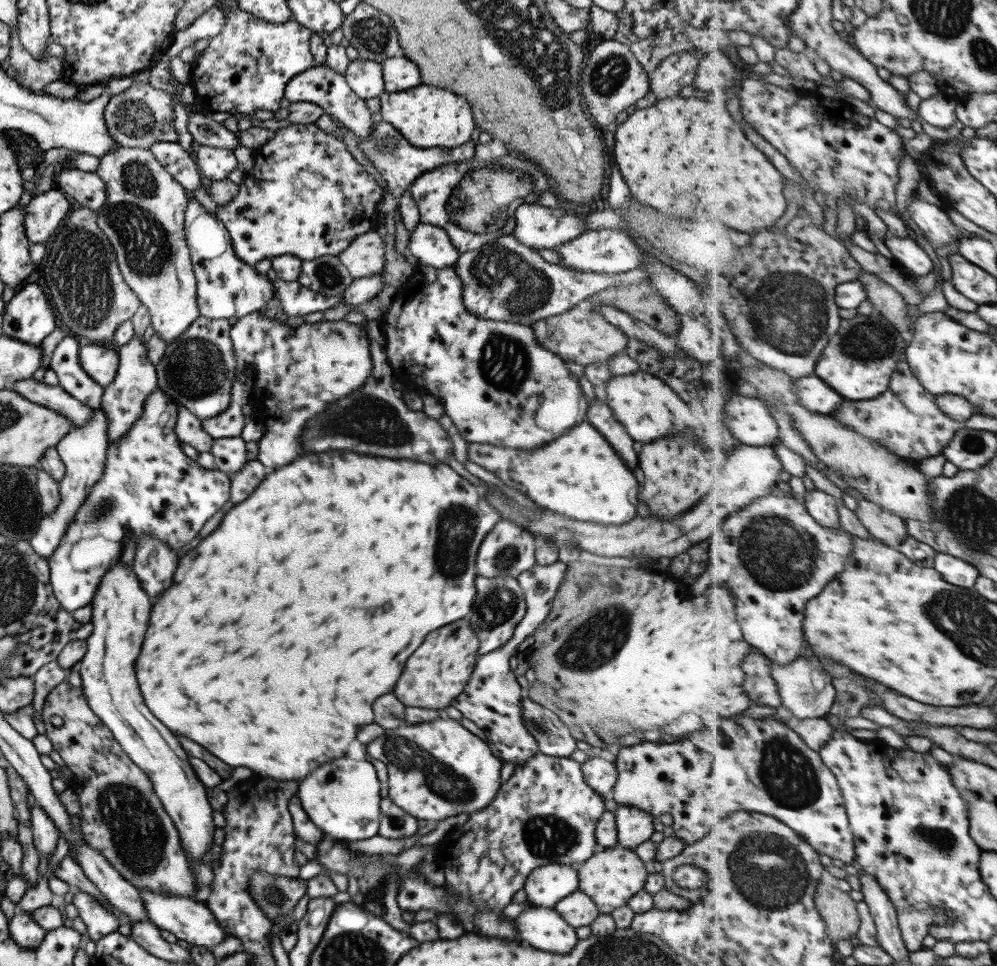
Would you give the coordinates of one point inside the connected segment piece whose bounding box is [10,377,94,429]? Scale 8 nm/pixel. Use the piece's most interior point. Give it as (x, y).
(52, 397)

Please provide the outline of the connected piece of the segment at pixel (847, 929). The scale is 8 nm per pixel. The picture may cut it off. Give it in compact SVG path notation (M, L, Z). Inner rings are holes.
M819 884L815 903L827 923L831 939L850 940L851 936L858 936L862 923L859 902L853 900L847 892L829 884Z

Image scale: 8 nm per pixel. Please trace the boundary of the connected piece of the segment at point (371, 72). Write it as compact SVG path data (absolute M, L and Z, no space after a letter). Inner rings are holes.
M354 59L348 63L342 74L349 88L364 101L380 96L384 91L382 68L371 60Z

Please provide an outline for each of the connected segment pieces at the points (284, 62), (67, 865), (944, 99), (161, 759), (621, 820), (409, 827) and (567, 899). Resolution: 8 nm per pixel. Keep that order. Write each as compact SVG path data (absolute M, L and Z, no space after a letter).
M233 6L221 31L210 38L192 63L188 82L196 100L209 112L239 112L252 116L255 110L277 111L285 84L316 64L308 45L311 33L311 29L293 19L274 23Z
M69 854L65 855L53 870L54 877L67 883L71 889L78 888L79 893L89 894L91 898L95 898L107 912L111 912L120 922L129 923L127 915L121 913L117 907L113 907L105 897L101 896L99 890L82 874L81 867L73 862Z
M940 92L927 100L922 99L918 112L929 124L946 129L951 128L957 122L957 105L958 101L948 98L944 92Z
M117 548L114 553L117 554L117 561L110 563L107 572L101 576L89 604L92 631L85 639L86 650L79 660L78 670L82 695L93 714L111 731L120 749L151 782L163 811L177 828L185 856L191 860L190 870L195 886L193 899L204 903L214 878L211 865L203 860L203 856L209 854L216 828L212 809L205 787L195 777L188 755L179 745L177 737L149 712L139 692L133 660L139 652L153 601L139 585L131 565L119 560Z
M617 805L617 810L612 814L615 818L618 846L633 849L641 842L649 840L649 836L654 832L652 818L643 810Z
M382 798L379 810L379 828L377 834L383 838L400 838L409 837L416 832L417 822L413 816L397 808L389 798Z
M579 891L563 897L552 909L574 929L589 926L599 913L591 899Z

